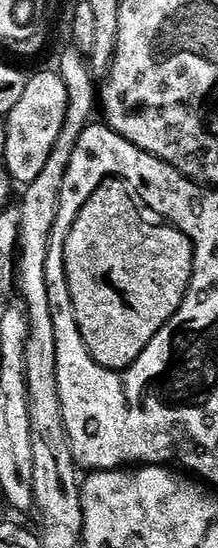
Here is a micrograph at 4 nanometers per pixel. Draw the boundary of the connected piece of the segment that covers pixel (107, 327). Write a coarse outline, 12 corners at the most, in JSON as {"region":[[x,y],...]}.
{"region":[[124,179],[85,201],[65,277],[87,352],[127,370],[195,250]]}

